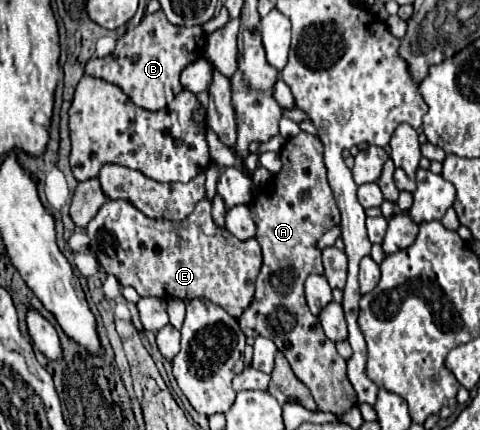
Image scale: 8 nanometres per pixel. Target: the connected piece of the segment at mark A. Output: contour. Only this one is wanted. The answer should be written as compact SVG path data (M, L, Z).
M300 132L298 136L290 138L288 146L280 152L280 156L282 156L282 170L270 180L270 184L266 188L256 188L252 202L248 204L252 218L256 222L256 240L262 248L264 262L262 262L262 270L256 280L254 300L242 312L238 322L246 336L252 336L252 338L266 336L266 338L274 340L278 350L290 362L294 374L310 388L310 392L318 404L318 410L344 414L352 406L356 406L356 392L346 374L346 360L336 352L334 342L324 336L320 320L316 316L312 316L312 312L308 310L306 298L304 298L306 278L310 274L324 274L322 252L316 244L326 230L340 224L340 212L338 212L334 194L330 190L330 184L326 180L324 146L316 136L312 136L308 132Z

